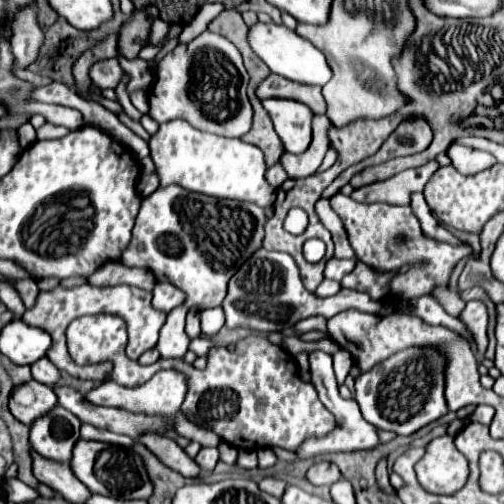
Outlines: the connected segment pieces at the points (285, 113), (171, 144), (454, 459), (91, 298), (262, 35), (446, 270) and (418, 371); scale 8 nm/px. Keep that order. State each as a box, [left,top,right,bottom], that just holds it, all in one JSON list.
[[263,98,313,154],[149,120,275,208],[415,436,469,494],[23,284,165,382],[249,24,331,86],[330,192,473,300],[355,348,447,436]]

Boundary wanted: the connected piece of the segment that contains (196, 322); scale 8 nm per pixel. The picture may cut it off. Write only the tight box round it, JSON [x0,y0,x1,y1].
[185,310,201,338]

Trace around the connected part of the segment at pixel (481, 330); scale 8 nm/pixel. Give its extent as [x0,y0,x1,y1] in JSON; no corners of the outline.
[459,300,489,356]

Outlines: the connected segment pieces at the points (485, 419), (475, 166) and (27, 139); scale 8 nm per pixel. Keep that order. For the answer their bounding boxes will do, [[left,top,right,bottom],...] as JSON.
[[471,404,495,424],[447,144,497,174],[19,122,37,148]]

